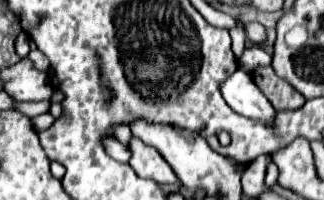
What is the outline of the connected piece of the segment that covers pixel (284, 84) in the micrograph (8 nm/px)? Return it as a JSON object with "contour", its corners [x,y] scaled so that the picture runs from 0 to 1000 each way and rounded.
{"contour":[[[840,340],[778,350],[778,400],[852,550],[926,540],[944,510],[944,490],[901,420],[889,420],[889,400],[864,390]]]}

